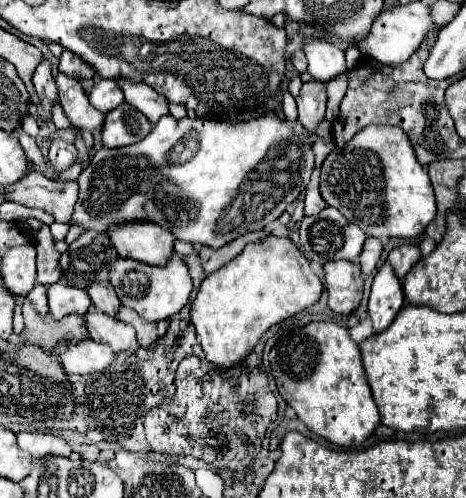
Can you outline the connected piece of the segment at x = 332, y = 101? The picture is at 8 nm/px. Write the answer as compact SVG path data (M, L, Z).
M345 73L345 75L329 81L326 85L329 101L327 101L325 118L330 122L336 121L339 117L337 115L339 114L341 99L343 99L343 95L347 91L347 81L349 79L347 79L347 73Z

